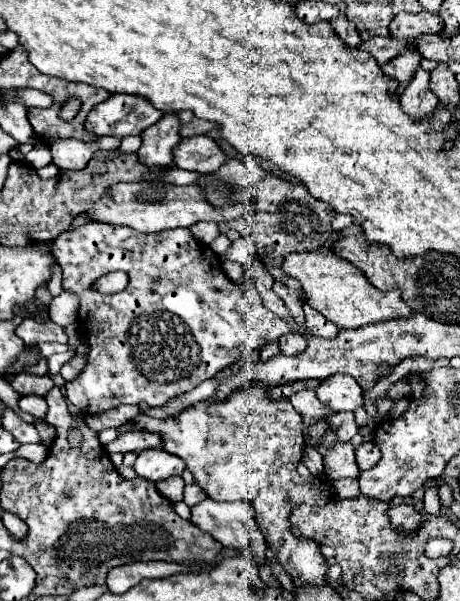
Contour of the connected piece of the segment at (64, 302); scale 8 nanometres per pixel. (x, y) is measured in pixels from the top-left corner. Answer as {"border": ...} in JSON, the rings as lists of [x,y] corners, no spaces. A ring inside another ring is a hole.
{"border":[[[63,292],[61,296],[53,298],[49,304],[49,320],[59,326],[69,326],[77,322],[77,296],[69,296]]]}

